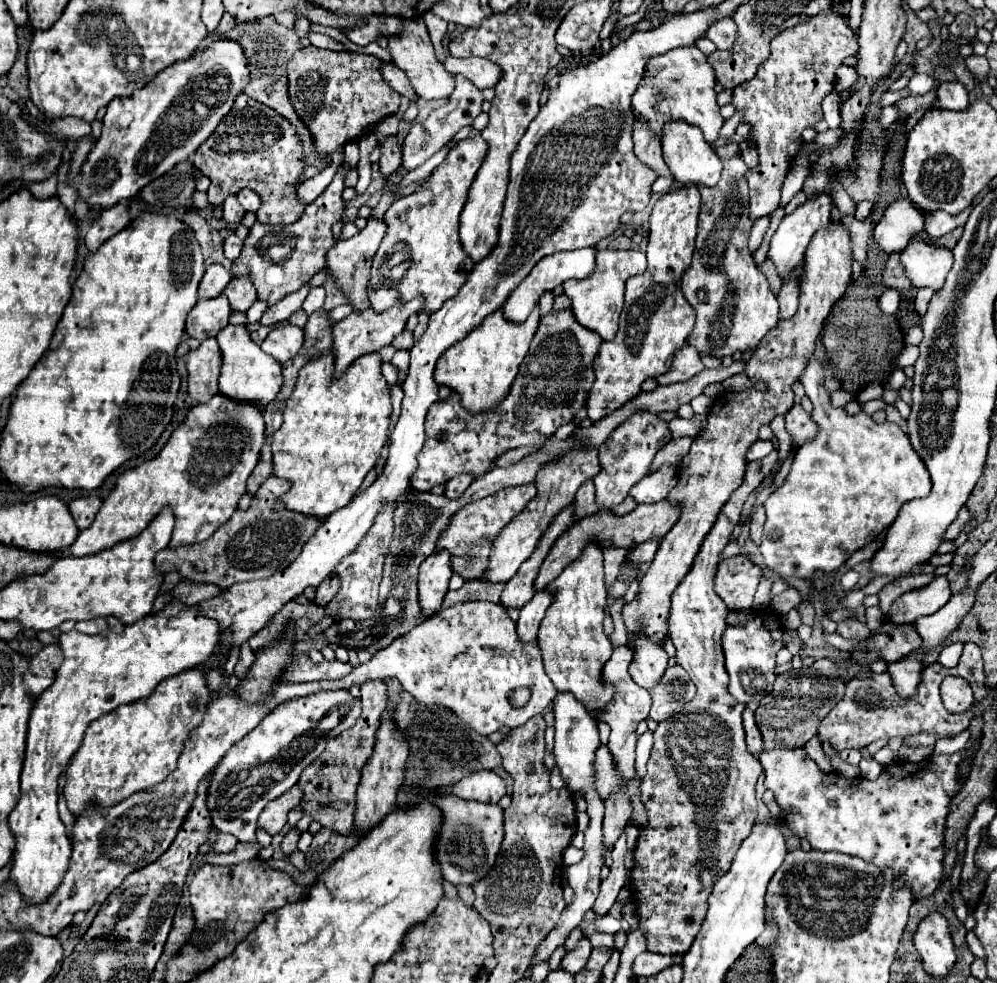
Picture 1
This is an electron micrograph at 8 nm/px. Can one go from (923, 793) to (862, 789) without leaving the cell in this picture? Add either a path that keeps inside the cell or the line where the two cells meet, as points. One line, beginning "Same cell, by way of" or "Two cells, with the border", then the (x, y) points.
Same cell, by way of (876, 790)

